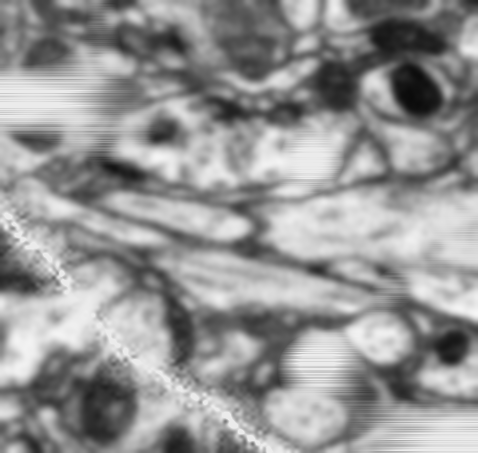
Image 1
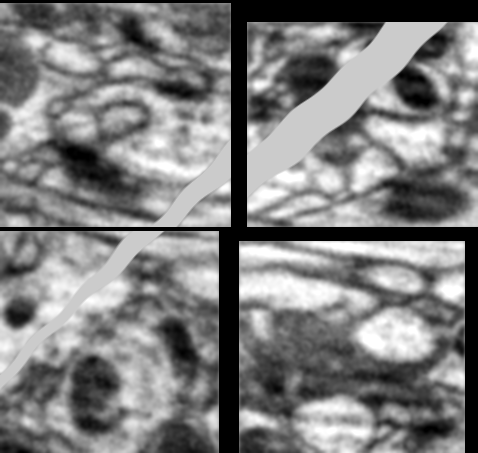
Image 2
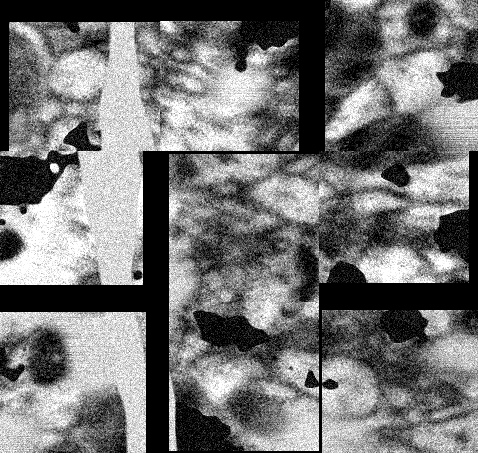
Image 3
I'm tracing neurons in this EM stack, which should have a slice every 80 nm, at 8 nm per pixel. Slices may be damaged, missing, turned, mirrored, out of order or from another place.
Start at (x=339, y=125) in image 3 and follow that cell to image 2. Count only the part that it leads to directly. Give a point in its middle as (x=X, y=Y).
(x=373, y=167)

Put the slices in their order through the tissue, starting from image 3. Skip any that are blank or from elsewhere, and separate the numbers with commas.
3, 2, 1

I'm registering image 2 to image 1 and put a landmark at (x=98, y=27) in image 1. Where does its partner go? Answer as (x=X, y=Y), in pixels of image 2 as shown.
(x=45, y=17)

